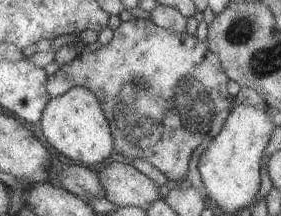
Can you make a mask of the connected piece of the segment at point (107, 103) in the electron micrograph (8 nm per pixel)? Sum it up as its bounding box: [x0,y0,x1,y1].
[45,19,233,184]

